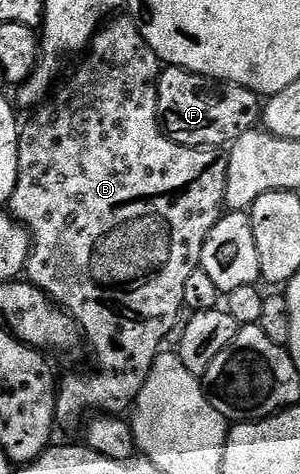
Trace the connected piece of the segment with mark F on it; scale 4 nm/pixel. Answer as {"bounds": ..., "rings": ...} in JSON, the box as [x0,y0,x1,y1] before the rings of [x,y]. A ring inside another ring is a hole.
{"bounds":[157,66,263,148],"rings":[[[169,66],[162,69],[161,79],[157,81],[157,117],[172,142],[194,148],[225,148],[262,121],[263,102],[253,90],[192,74],[190,70],[180,70],[178,66]]]}

